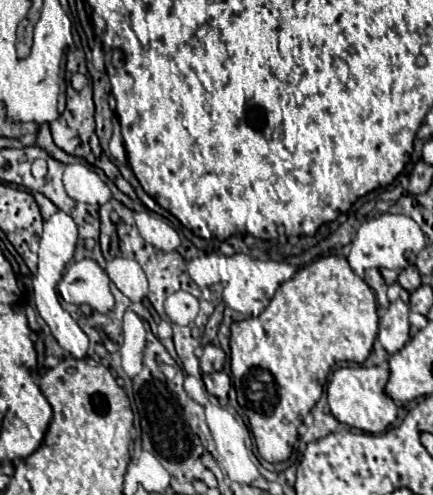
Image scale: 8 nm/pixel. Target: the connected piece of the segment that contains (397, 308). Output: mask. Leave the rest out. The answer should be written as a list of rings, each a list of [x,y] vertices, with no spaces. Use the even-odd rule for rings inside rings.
[[[398,299],[390,303],[388,311],[380,317],[378,339],[388,353],[400,351],[410,339],[410,321],[408,321],[408,305]]]

